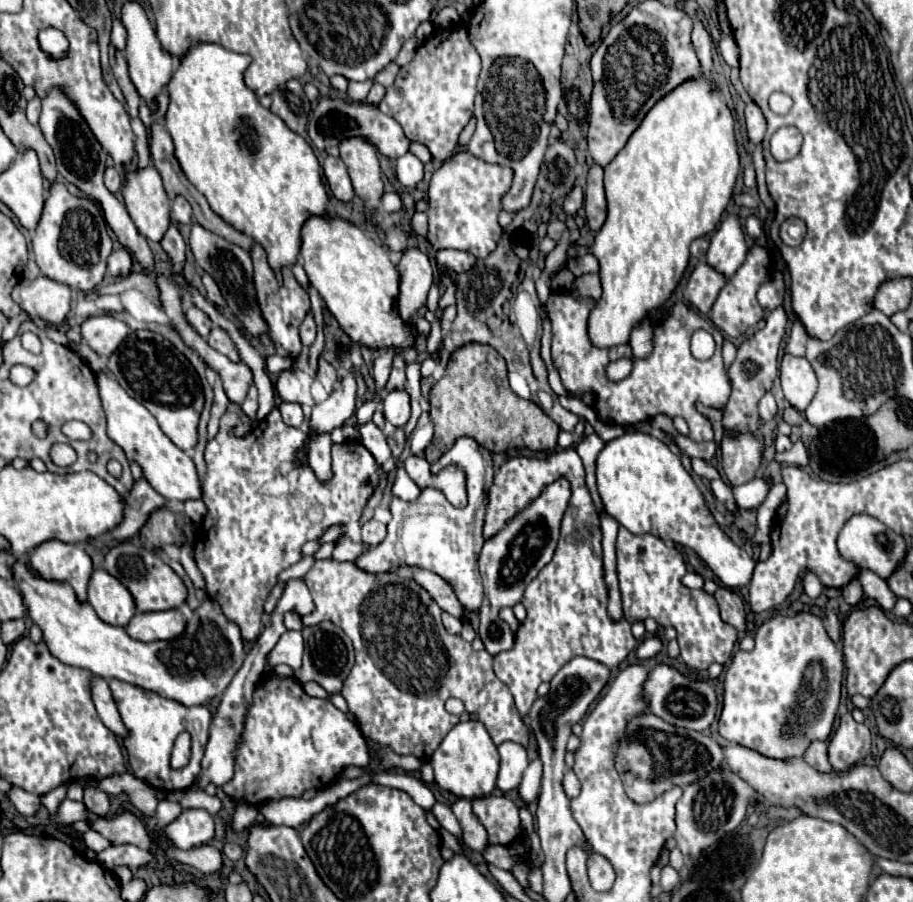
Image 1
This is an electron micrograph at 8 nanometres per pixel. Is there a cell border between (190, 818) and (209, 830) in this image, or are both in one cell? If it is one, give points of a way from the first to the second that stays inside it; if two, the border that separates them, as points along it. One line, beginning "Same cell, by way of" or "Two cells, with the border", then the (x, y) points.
Same cell, by way of (197, 830)

